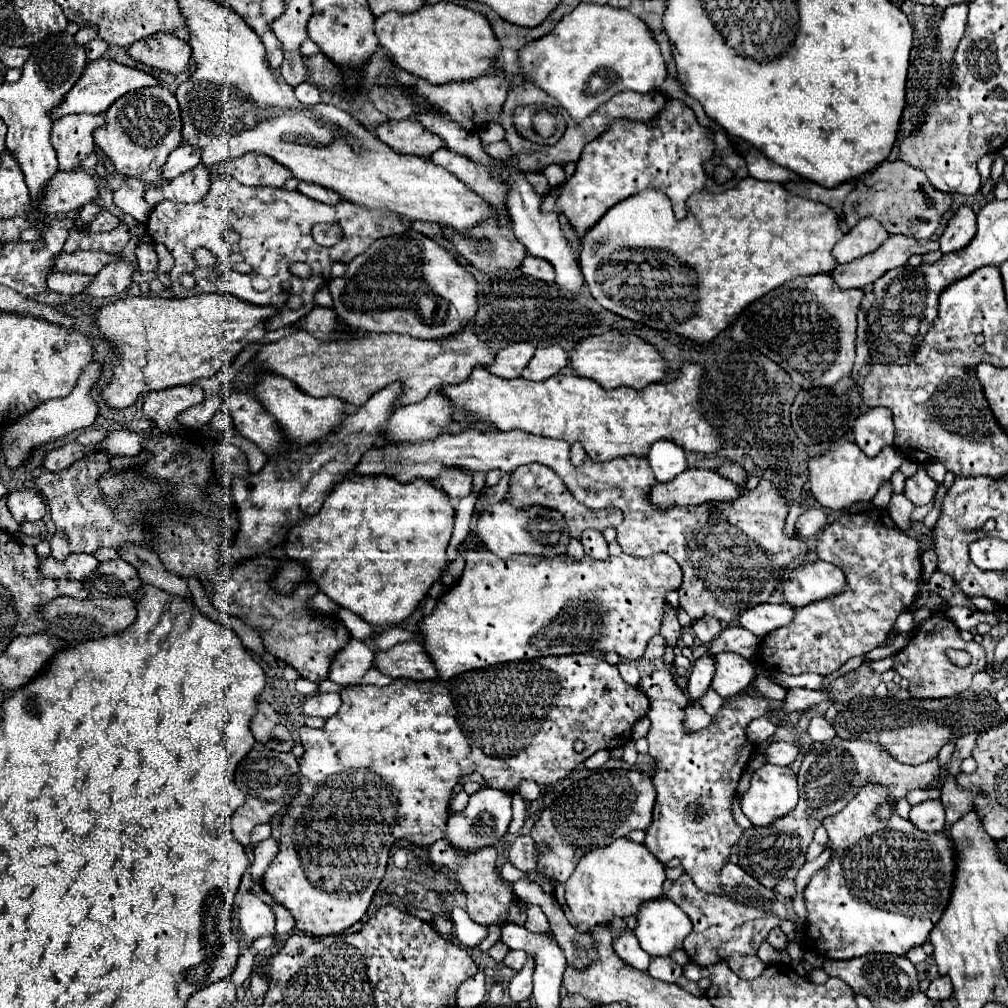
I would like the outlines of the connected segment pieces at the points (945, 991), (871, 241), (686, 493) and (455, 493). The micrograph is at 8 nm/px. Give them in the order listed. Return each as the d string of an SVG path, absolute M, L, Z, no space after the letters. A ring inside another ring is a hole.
M938 976L930 982L930 988L926 990L926 996L932 1000L948 1000L952 996L952 984L948 976Z
M862 218L840 242L834 246L834 258L844 264L852 262L868 252L878 250L886 240L888 232L874 218Z
M688 468L666 484L656 484L650 492L652 502L658 508L674 504L702 504L706 500L738 500L746 494L746 480L734 484L720 472L710 468Z
M442 468L436 484L450 496L450 498L464 498L470 496L474 490L472 472L464 472L462 468Z

